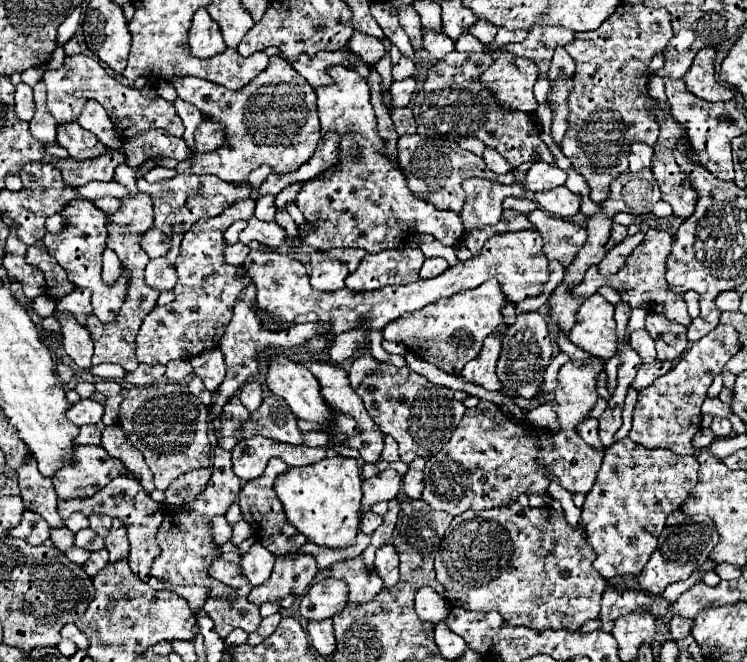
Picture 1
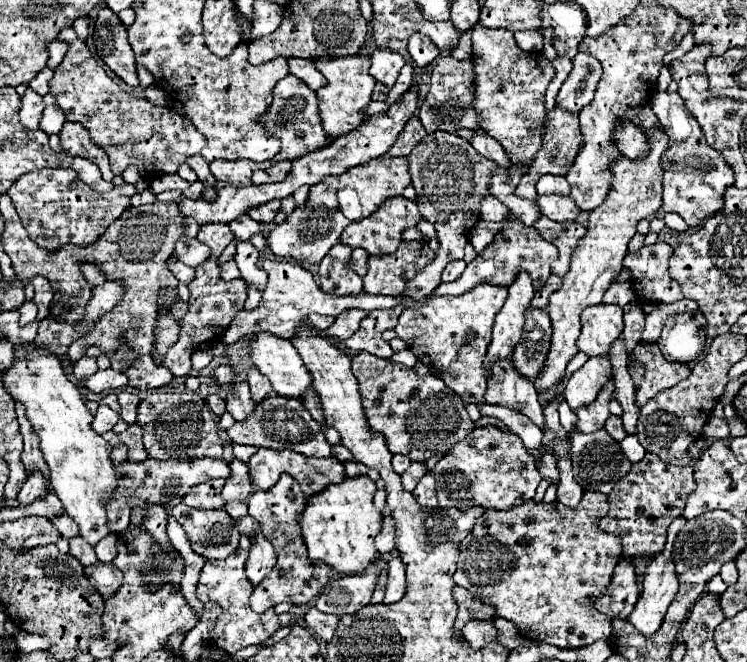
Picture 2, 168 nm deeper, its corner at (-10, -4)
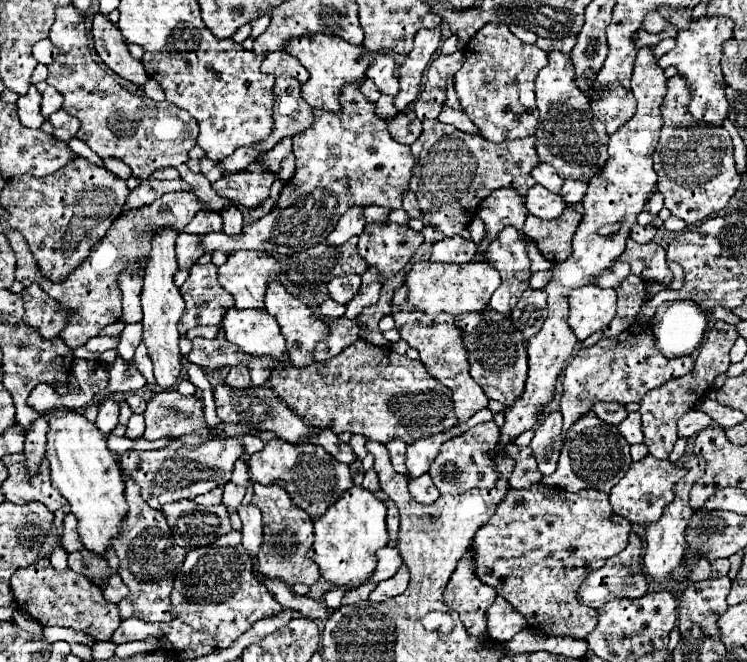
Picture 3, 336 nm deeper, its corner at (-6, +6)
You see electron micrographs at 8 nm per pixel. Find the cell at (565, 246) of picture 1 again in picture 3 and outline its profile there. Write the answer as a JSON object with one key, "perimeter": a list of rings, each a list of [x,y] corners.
{"perimeter":[[[566,208],[566,212],[562,212],[562,216],[554,220],[542,220],[528,214],[522,232],[538,244],[538,250],[546,260],[562,262],[572,252],[572,236],[580,220],[582,220],[582,214],[570,208]]]}

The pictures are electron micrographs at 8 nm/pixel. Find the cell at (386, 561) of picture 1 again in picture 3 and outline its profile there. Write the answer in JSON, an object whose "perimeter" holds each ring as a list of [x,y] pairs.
{"perimeter":[[[402,566],[390,580],[380,582],[376,590],[370,594],[372,602],[386,602],[394,596],[400,596],[408,588],[408,568]]]}

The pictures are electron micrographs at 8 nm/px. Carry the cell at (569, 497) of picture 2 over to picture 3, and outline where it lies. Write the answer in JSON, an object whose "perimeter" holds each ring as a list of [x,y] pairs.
{"perimeter":[[[636,322],[620,336],[600,338],[590,348],[580,348],[578,354],[570,360],[564,370],[564,392],[560,402],[560,412],[564,416],[562,434],[570,430],[570,426],[586,414],[596,402],[640,402],[646,392],[660,388],[668,380],[680,378],[694,368],[692,356],[682,358],[666,358],[656,346],[650,324]]]}

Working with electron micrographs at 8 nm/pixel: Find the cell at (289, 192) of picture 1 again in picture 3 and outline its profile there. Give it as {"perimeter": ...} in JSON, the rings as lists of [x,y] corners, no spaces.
{"perimeter":[[[412,110],[400,112],[396,118],[392,118],[388,122],[388,132],[394,140],[398,140],[400,144],[412,144],[420,138],[422,134],[422,122],[414,116]]]}

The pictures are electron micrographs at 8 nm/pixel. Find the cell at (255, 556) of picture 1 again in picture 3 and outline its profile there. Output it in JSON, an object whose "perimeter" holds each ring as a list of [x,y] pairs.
{"perimeter":[[[248,504],[238,508],[238,516],[242,518],[242,544],[250,556],[256,556],[262,544],[262,516],[258,506]]]}

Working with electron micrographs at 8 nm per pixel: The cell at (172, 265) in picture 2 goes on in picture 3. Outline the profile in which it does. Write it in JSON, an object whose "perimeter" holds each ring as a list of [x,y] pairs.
{"perimeter":[[[180,232],[176,240],[176,258],[182,270],[188,270],[202,254],[206,254],[206,250],[202,248],[202,244],[198,244],[198,240],[202,240],[202,236]]]}

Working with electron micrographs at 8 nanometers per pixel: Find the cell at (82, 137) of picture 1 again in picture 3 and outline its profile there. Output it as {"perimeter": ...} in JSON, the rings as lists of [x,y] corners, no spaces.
{"perimeter":[[[64,110],[54,112],[54,116],[50,116],[48,120],[50,120],[52,126],[54,126],[54,132],[52,132],[52,134],[54,134],[58,140],[64,140],[64,142],[72,140],[72,138],[76,136],[78,128],[80,128],[80,122],[78,122],[74,116],[66,114]]]}

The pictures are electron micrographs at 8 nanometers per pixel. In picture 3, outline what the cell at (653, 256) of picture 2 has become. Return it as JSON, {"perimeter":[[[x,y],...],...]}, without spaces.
{"perimeter":[[[626,240],[626,250],[622,252],[620,260],[628,262],[630,270],[644,280],[660,280],[666,286],[672,282],[672,272],[666,264],[666,252],[656,242],[638,244],[634,240]]]}

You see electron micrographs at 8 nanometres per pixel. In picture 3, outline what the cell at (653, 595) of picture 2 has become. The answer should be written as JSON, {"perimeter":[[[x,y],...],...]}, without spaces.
{"perimeter":[[[690,456],[684,464],[684,468],[688,470],[686,476],[682,480],[678,480],[674,484],[674,496],[676,500],[672,500],[670,506],[666,506],[664,516],[660,516],[658,522],[654,524],[646,524],[646,556],[644,556],[644,570],[648,576],[652,576],[652,580],[656,584],[666,584],[670,580],[670,572],[682,564],[682,556],[686,550],[686,540],[684,540],[684,532],[686,532],[686,524],[690,520],[690,514],[694,514],[694,510],[690,508],[690,488],[698,482],[698,478],[702,476],[702,472],[706,470],[706,464],[702,460],[702,456]]]}

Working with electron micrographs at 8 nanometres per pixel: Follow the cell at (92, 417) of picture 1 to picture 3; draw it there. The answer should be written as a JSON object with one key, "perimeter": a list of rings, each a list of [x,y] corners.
{"perimeter":[[[104,400],[100,406],[98,406],[98,420],[96,420],[96,428],[108,436],[116,426],[118,426],[118,414],[120,414],[120,406],[114,402],[114,400]]]}

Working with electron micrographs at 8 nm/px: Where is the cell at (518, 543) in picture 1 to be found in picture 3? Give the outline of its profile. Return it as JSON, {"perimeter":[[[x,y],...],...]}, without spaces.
{"perimeter":[[[536,482],[524,490],[510,488],[508,496],[502,500],[502,504],[498,504],[496,514],[476,532],[470,548],[474,550],[478,578],[496,588],[496,592],[528,620],[528,628],[548,636],[570,634],[576,638],[586,638],[598,624],[598,612],[578,602],[578,588],[584,576],[602,568],[610,556],[626,548],[630,530],[632,524],[612,512],[608,494],[600,490],[580,490],[572,494],[562,488]]]}

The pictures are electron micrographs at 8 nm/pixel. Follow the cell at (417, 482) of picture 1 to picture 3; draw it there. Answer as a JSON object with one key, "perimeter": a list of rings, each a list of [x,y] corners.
{"perimeter":[[[422,474],[420,478],[410,480],[410,494],[420,504],[432,504],[440,498],[438,488],[432,484],[432,478],[428,474]]]}

